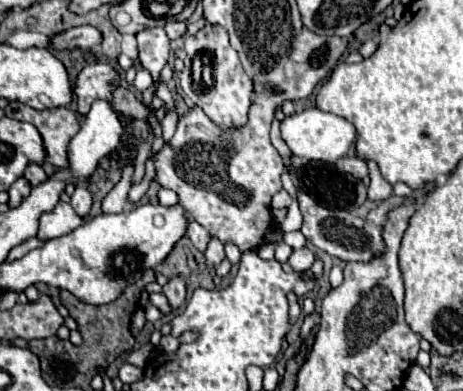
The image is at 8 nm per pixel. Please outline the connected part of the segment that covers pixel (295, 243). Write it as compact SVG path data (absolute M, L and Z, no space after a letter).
M292 231L292 233L284 234L283 241L292 249L297 250L305 246L306 238L300 231Z

